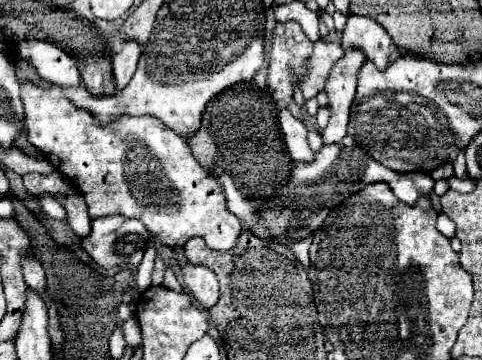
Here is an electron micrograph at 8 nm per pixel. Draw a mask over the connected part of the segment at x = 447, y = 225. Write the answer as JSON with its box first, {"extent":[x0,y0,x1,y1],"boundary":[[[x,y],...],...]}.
{"extent":[436,212,454,238],"boundary":[[[440,212],[440,214],[438,214],[436,228],[438,228],[444,236],[448,236],[448,238],[452,238],[452,236],[454,236],[454,222],[452,222],[444,212]]]}

